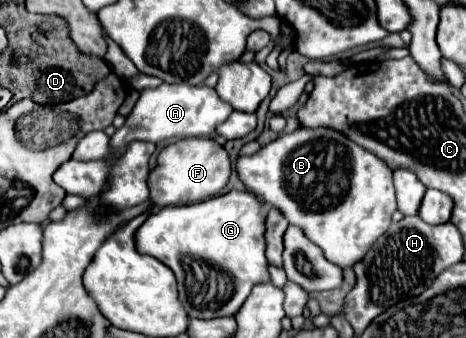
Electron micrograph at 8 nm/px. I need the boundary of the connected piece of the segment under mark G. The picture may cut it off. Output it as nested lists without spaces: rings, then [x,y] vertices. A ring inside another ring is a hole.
[[[228,191],[226,195],[212,197],[212,199],[206,199],[200,203],[180,205],[180,207],[164,207],[158,213],[152,213],[136,231],[134,241],[136,241],[136,249],[140,253],[156,257],[158,261],[162,261],[166,267],[170,267],[174,271],[176,281],[178,281],[178,297],[180,297],[186,313],[192,319],[194,317],[196,319],[214,319],[214,317],[236,315],[238,309],[242,307],[242,303],[246,301],[246,297],[250,295],[252,287],[270,281],[268,263],[264,257],[264,251],[266,251],[266,239],[264,239],[266,225],[264,225],[264,221],[266,221],[264,203],[256,195],[252,195],[248,191]],[[194,269],[202,269],[200,273],[206,275],[206,281],[200,283],[200,287],[198,287],[198,281],[196,281],[196,285],[192,283]],[[214,269],[220,271],[220,277],[226,277],[226,279],[222,279],[222,281],[226,281],[226,289],[218,291],[218,289],[204,287],[204,285],[210,285],[210,279],[212,279],[212,285],[216,285],[214,283],[214,273],[216,273]]]

